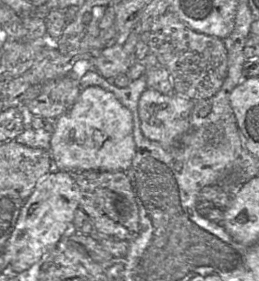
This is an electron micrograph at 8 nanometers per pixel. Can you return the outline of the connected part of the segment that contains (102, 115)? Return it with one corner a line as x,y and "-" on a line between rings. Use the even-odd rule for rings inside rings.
90,86
81,91
74,105
57,118
57,127
51,138
51,156
58,171
127,171
135,156
133,115
116,96
99,86

